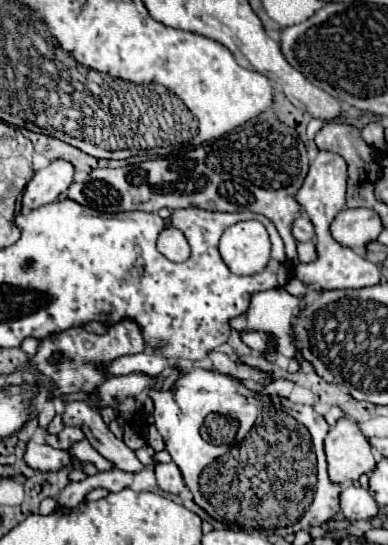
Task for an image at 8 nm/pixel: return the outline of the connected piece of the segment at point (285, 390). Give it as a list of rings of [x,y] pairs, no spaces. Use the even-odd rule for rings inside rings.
[[[280,378],[280,380],[272,382],[272,384],[268,384],[266,388],[260,388],[260,394],[268,394],[268,396],[274,396],[274,394],[278,394],[278,396],[288,396],[294,386],[296,386],[296,384],[294,384],[292,380]]]

